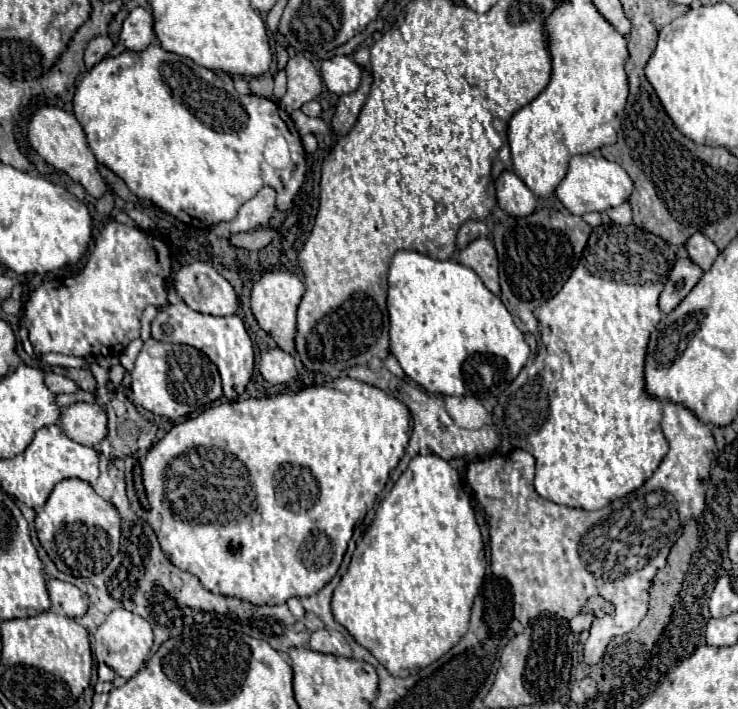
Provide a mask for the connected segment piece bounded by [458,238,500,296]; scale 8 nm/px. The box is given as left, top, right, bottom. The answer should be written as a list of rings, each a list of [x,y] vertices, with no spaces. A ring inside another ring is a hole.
[[[478,238],[458,252],[458,262],[472,268],[492,294],[500,294],[498,256],[490,238]]]

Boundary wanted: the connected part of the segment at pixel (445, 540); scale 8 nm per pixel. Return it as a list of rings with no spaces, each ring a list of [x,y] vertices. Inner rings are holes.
[[[426,454],[426,456],[416,456],[412,458],[410,466],[406,468],[406,472],[398,478],[398,482],[394,484],[394,488],[390,490],[390,494],[380,502],[376,516],[362,538],[362,544],[356,547],[350,562],[348,572],[342,576],[340,584],[334,590],[332,596],[332,612],[334,618],[354,636],[354,640],[368,648],[378,660],[380,664],[386,666],[386,670],[394,676],[408,676],[408,668],[424,668],[430,666],[432,662],[436,662],[436,658],[444,656],[468,630],[468,618],[470,618],[470,608],[474,602],[474,596],[478,594],[478,588],[482,584],[486,572],[486,554],[484,554],[484,542],[482,542],[482,534],[480,528],[476,524],[474,518],[474,510],[470,506],[470,496],[464,492],[464,488],[460,486],[460,478],[458,472],[440,456],[436,454]]]

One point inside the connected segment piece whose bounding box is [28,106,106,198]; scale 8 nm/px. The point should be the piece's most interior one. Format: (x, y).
(57, 136)

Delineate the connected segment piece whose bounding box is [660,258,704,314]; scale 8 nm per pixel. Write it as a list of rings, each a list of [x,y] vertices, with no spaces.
[[[678,258],[674,264],[674,270],[660,294],[660,310],[662,312],[672,312],[686,296],[688,292],[696,286],[696,282],[702,278],[700,266],[696,266],[690,258]]]

